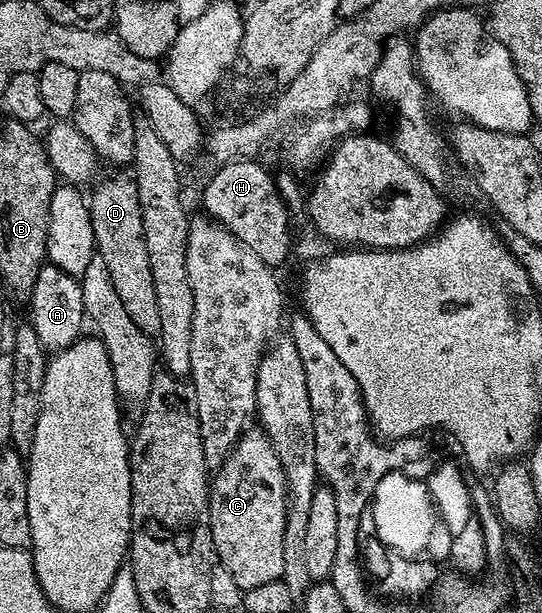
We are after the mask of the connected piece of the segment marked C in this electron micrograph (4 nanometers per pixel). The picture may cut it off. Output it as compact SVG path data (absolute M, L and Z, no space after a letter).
M248 429L238 438L238 444L230 450L230 455L217 468L216 474L213 476L212 486L210 489L210 532L212 533L212 541L214 542L214 554L217 562L228 569L228 573L232 573L232 577L236 577L236 585L240 585L243 591L248 589L256 589L258 585L268 585L272 581L281 579L282 570L284 569L284 529L286 528L286 478L284 477L284 469L280 465L280 457L276 453L276 449L272 445L272 441L266 436L262 429Z

